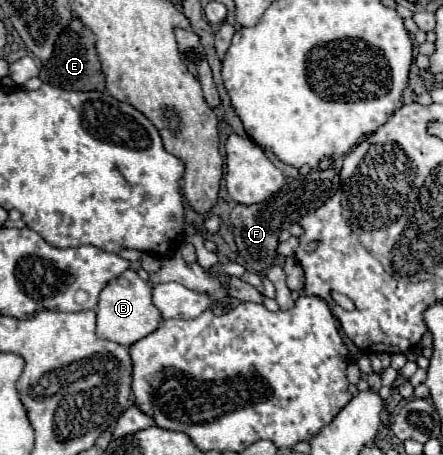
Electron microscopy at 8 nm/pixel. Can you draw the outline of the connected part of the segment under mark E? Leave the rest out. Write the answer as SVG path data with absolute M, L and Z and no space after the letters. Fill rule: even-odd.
M74 19L58 39L52 57L44 65L44 81L54 87L72 91L104 91L104 73L100 69L92 33L78 19Z

